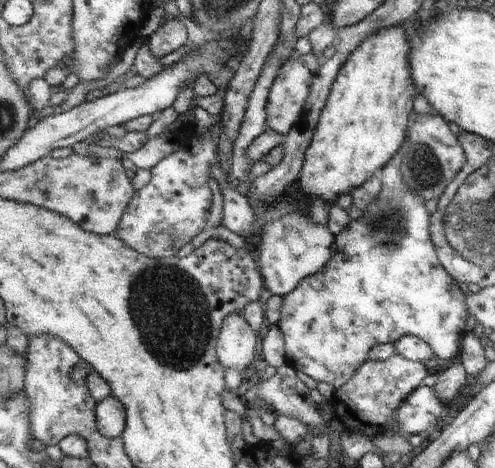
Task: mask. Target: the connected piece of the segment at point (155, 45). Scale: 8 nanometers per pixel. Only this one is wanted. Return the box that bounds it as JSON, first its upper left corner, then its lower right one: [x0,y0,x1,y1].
[147,18,190,56]

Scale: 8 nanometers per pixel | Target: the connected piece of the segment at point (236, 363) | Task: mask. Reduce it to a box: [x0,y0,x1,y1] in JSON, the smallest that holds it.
[217,312,262,372]

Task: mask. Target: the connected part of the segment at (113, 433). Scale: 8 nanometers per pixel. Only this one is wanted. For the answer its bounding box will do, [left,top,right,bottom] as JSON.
[96,394,127,438]

